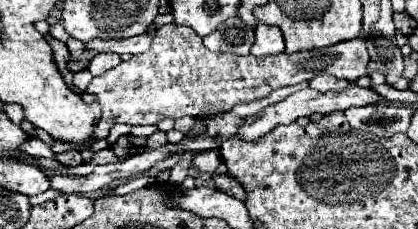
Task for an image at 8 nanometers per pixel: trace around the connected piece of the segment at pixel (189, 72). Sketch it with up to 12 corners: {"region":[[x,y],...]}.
{"region":[[162,25],[146,53],[94,77],[114,123],[214,117],[332,75],[367,74],[364,39],[240,57]]}

